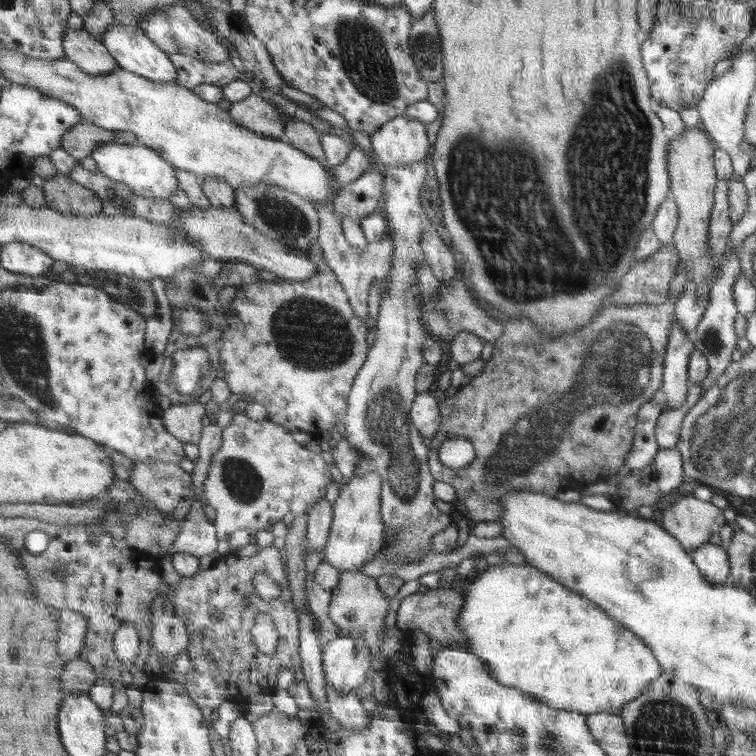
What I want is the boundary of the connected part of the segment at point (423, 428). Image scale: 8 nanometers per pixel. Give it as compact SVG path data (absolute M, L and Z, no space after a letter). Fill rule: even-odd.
M429 391L418 394L410 414L412 414L412 422L423 436L432 438L440 430L442 424L440 407L436 396L429 394Z

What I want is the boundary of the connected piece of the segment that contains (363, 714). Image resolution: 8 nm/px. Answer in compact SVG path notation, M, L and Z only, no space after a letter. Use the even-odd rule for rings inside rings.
M330 683L326 684L329 713L340 722L342 728L360 733L368 725L370 714L364 710L354 691L339 692Z

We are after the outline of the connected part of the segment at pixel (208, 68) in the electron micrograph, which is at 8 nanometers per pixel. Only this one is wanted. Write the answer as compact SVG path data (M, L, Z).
M170 54L170 57L178 66L178 84L188 89L194 90L202 84L223 87L240 78L240 72L230 59L220 63L194 58L190 54Z

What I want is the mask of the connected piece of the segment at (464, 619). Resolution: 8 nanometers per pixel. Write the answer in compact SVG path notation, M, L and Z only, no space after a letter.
M502 564L488 566L476 575L463 592L465 602L456 621L466 635L463 648L480 655L498 683L520 689L556 709L619 715L626 704L640 697L649 683L663 674L661 663L642 638L546 572L528 564Z

